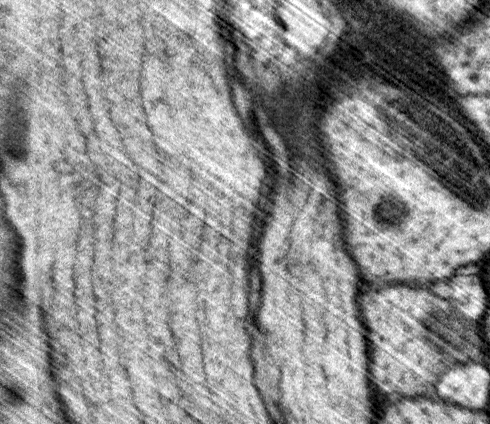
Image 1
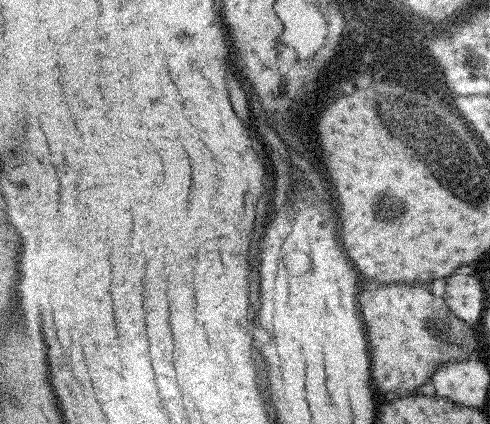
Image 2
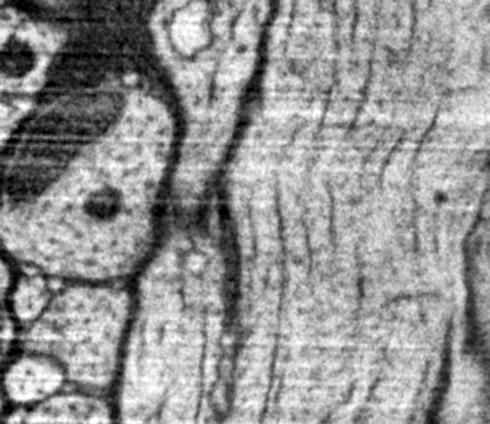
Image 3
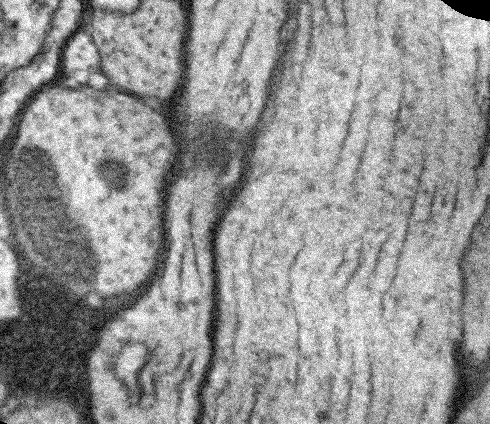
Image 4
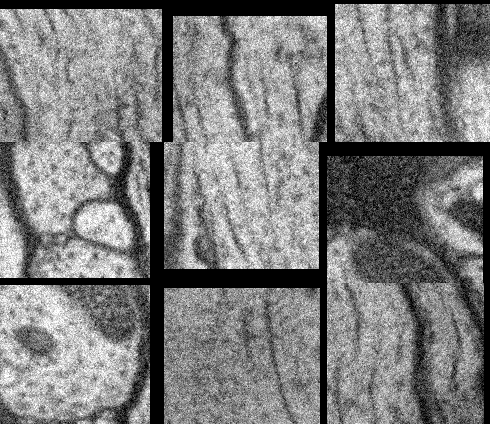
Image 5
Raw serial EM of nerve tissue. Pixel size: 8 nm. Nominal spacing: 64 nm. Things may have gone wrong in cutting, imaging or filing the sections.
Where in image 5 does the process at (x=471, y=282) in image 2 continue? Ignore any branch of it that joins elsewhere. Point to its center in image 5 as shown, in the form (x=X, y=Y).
(x=110, y=149)

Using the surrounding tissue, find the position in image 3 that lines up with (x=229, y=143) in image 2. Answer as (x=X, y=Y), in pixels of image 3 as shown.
(x=260, y=143)

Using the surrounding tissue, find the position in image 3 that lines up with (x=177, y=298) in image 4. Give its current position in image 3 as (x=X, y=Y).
(x=211, y=107)

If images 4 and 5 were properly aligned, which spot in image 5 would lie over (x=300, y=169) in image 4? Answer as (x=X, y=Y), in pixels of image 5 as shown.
(x=366, y=413)

